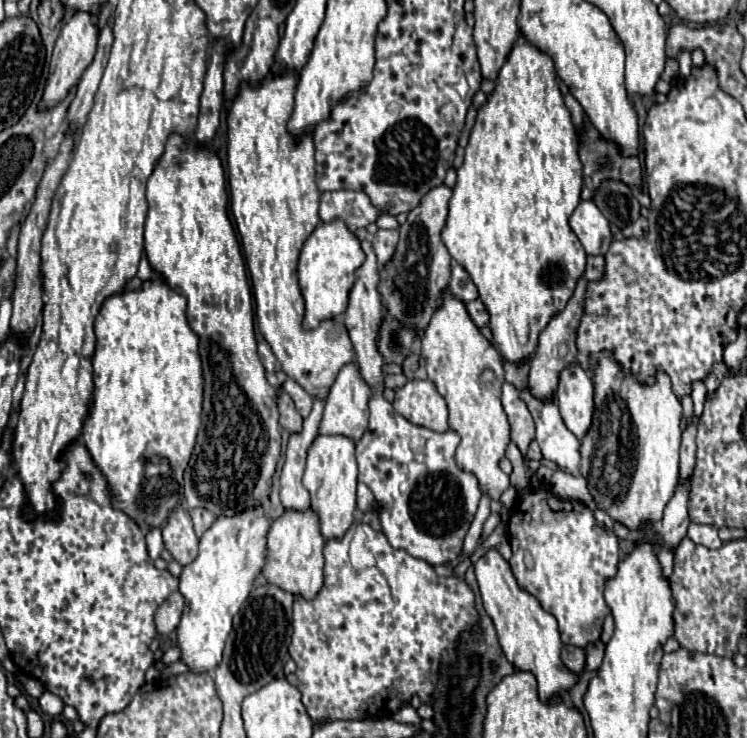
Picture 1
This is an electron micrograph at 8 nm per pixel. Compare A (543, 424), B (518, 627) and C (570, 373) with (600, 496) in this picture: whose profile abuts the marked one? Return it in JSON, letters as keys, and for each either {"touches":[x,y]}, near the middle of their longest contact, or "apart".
{"A":{"touches":[580,458]},"B":"apart","C":{"touches":[593,408]}}

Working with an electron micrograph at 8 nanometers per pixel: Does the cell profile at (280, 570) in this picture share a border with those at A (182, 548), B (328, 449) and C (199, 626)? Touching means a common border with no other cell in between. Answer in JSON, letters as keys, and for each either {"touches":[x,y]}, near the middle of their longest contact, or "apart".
{"A":"apart","B":{"touches":[318,524]},"C":{"touches":[266,551]}}

